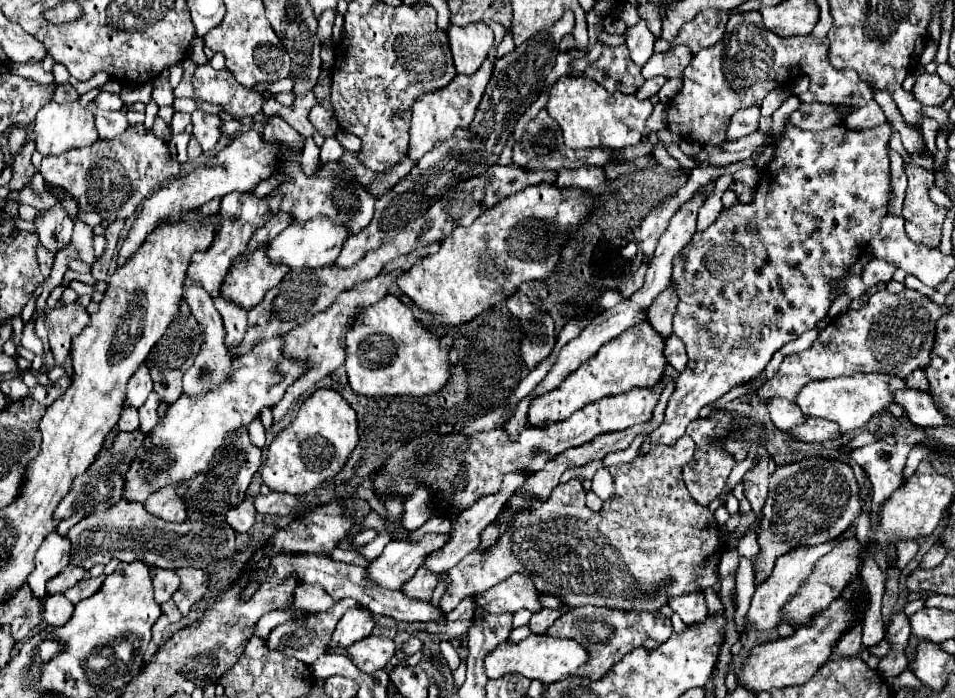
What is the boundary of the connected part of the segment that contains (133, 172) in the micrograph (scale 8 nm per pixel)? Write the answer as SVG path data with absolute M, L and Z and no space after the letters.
M130 125L122 137L98 139L82 149L70 149L56 157L44 157L40 173L46 183L68 191L78 201L80 211L96 211L104 221L112 223L116 219L132 217L144 199L148 199L164 183L176 179L180 163L170 157L164 139L156 137L144 125Z

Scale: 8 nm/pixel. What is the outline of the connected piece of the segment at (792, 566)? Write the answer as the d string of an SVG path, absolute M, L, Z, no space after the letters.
M848 529L842 537L838 537L838 539L834 539L834 541L828 541L828 543L822 543L822 545L818 545L818 547L798 547L798 549L792 549L790 553L778 557L772 575L770 575L762 585L756 587L756 593L754 593L754 597L752 597L752 603L750 603L750 609L748 609L748 615L746 615L746 621L748 621L750 629L752 629L752 631L764 631L764 629L776 627L776 625L780 623L780 615L782 615L780 609L782 609L782 605L798 591L798 587L802 585L802 581L812 573L814 563L816 563L820 557L824 557L826 553L830 553L830 551L832 551L842 539L846 539L846 537L854 537L854 529Z

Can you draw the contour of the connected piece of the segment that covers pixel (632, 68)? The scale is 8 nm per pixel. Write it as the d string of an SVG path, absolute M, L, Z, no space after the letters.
M604 45L602 55L586 67L584 75L594 79L600 85L604 85L604 81L608 79L614 79L620 87L624 83L626 93L637 91L645 82L641 75L641 68L632 63L632 59L628 57L626 45L620 45L620 47Z

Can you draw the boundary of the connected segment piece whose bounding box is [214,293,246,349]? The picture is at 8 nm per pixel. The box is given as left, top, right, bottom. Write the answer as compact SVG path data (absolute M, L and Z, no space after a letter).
M222 293L218 297L214 297L214 305L224 321L226 345L230 345L230 349L238 347L238 343L242 341L242 337L246 333L246 311L238 309L238 305L234 305L234 301L226 301L226 297L222 297Z

